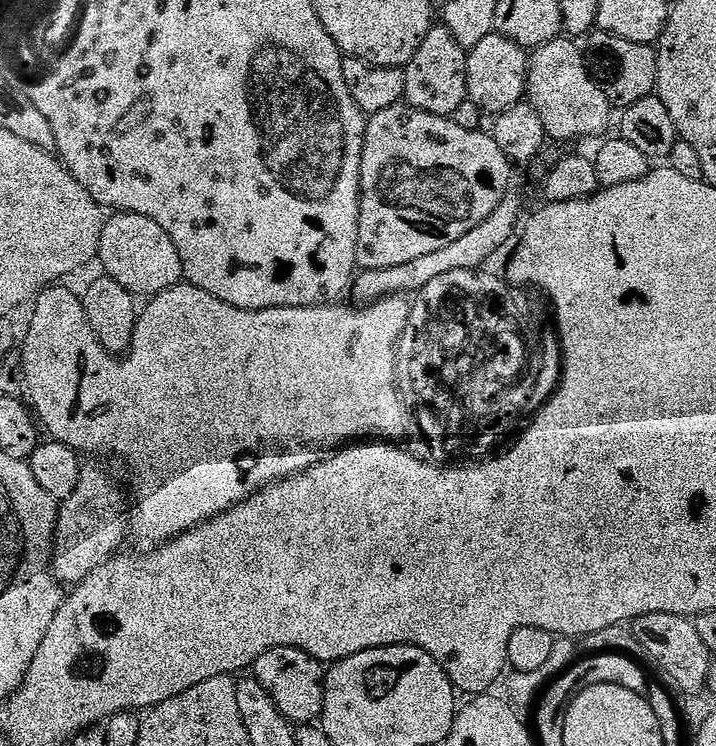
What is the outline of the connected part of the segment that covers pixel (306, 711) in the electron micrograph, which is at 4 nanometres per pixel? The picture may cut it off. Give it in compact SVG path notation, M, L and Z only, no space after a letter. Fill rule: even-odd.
M271 648L254 665L254 679L293 726L308 726L323 717L325 675L321 661L297 648Z

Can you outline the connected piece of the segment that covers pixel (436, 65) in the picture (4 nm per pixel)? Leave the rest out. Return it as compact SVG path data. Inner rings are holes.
M433 26L426 34L422 46L414 54L414 58L404 68L406 90L404 100L411 107L429 112L435 116L452 117L458 106L468 99L466 86L466 62L468 52L450 34L450 30L443 26Z

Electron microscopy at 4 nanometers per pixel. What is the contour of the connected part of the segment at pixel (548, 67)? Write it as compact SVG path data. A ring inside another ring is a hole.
M557 38L531 53L528 62L528 90L527 103L538 110L538 118L542 118L545 137L552 140L588 140L591 136L603 137L608 128L608 119L614 116L614 108L608 99L607 92L594 77L588 73L588 64L580 53L580 48L575 39Z

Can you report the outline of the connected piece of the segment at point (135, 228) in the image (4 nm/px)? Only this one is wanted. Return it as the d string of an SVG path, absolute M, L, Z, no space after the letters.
M112 214L105 219L99 263L104 263L103 271L114 278L137 298L151 298L162 292L171 292L184 280L184 267L174 250L174 242L158 222L145 216Z

